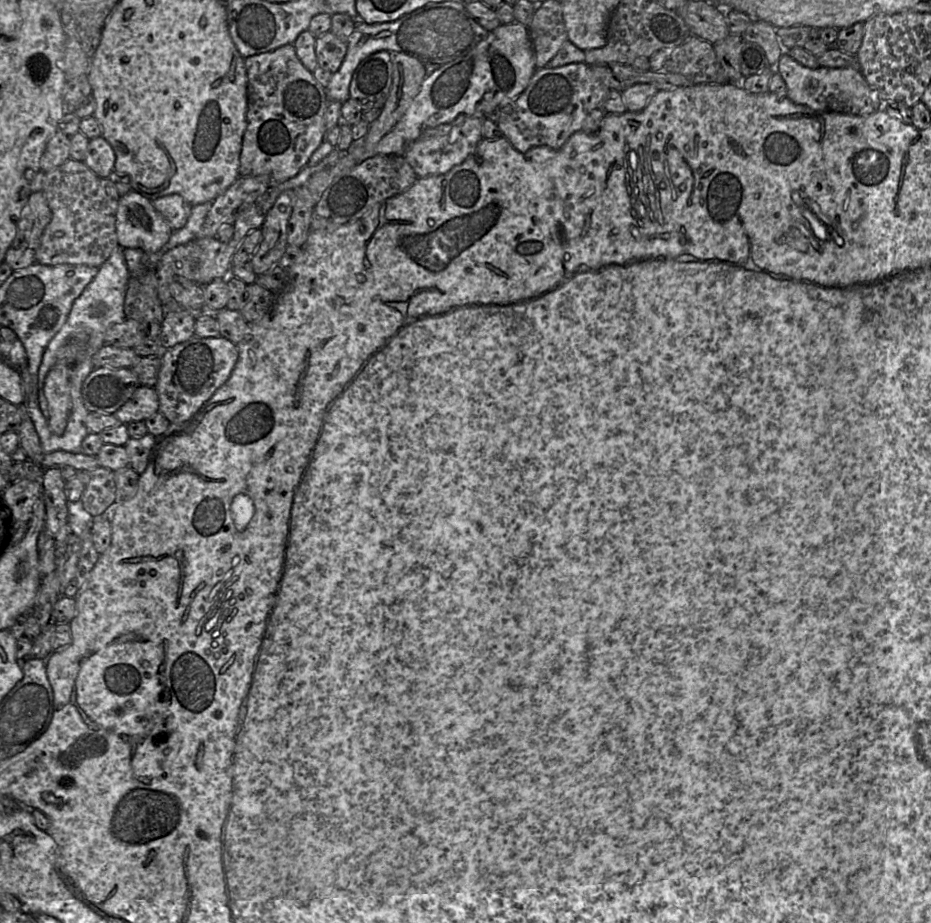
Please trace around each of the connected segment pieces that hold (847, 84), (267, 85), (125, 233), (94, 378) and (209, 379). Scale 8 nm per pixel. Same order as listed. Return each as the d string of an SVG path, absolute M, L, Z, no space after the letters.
M785 51L776 65L787 86L786 97L795 104L817 112L836 112L846 115L868 115L883 107L883 102L877 91L868 84L859 69L823 66L809 68L799 63Z
M293 44L246 58L245 68L248 78L247 128L242 141L239 174L241 177L268 175L273 183L279 184L295 177L309 165L312 154L325 140L324 115L328 105L325 88L304 67Z
M132 190L120 197L116 212L118 246L156 253L173 231L144 195Z
M94 368L82 385L84 405L89 412L114 414L139 385L131 368Z
M191 337L161 354L161 367L154 386L159 398L159 412L170 423L190 420L229 379L239 358L239 349L230 340L220 337Z

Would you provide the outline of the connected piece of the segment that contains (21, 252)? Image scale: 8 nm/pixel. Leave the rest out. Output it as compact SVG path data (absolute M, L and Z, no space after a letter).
M32 192L17 223L16 236L4 258L13 271L35 262L36 250L51 218L52 212L43 192Z

